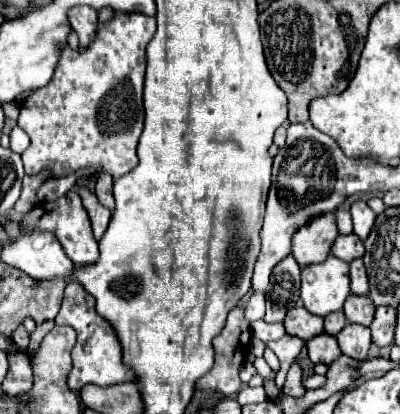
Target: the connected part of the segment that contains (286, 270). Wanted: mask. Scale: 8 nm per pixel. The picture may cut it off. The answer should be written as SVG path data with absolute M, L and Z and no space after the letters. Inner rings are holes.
M288 254L280 260L270 278L270 296L266 296L266 322L282 322L286 312L298 304L300 298L300 264Z

